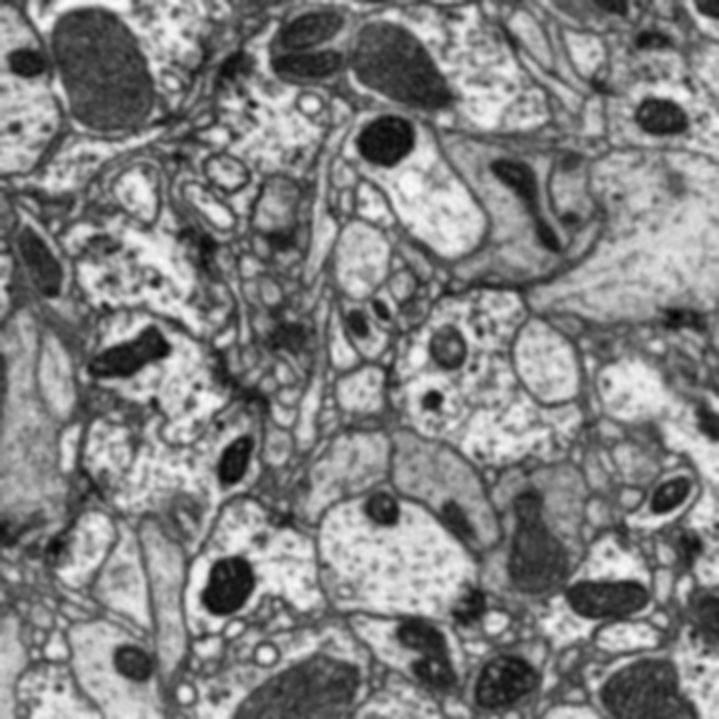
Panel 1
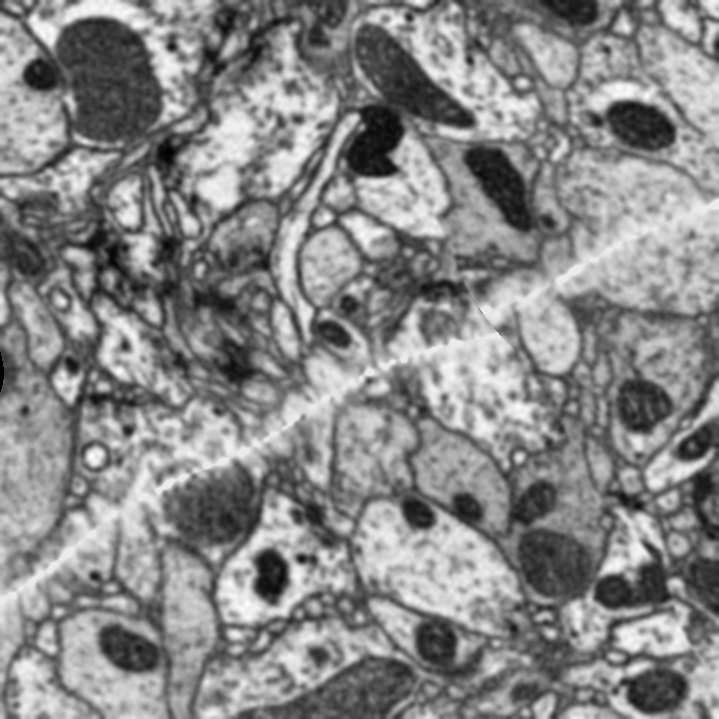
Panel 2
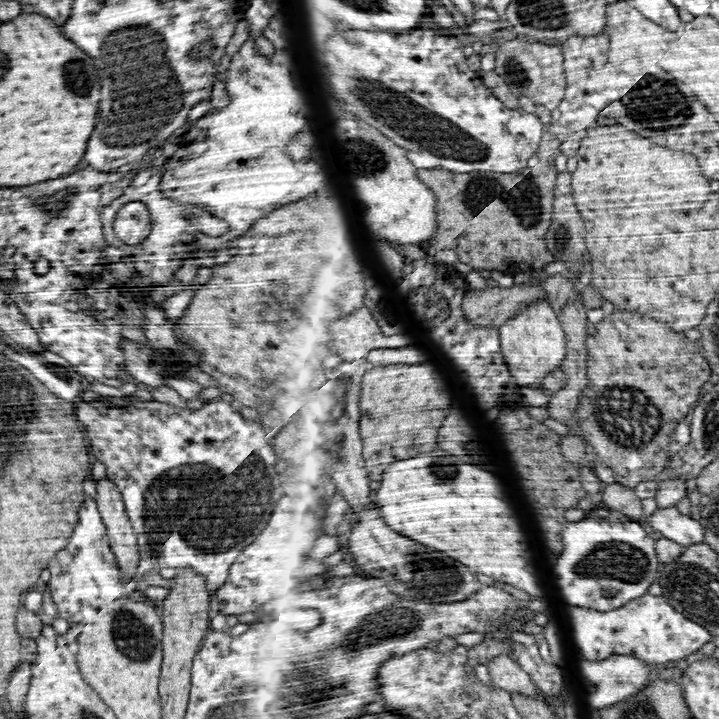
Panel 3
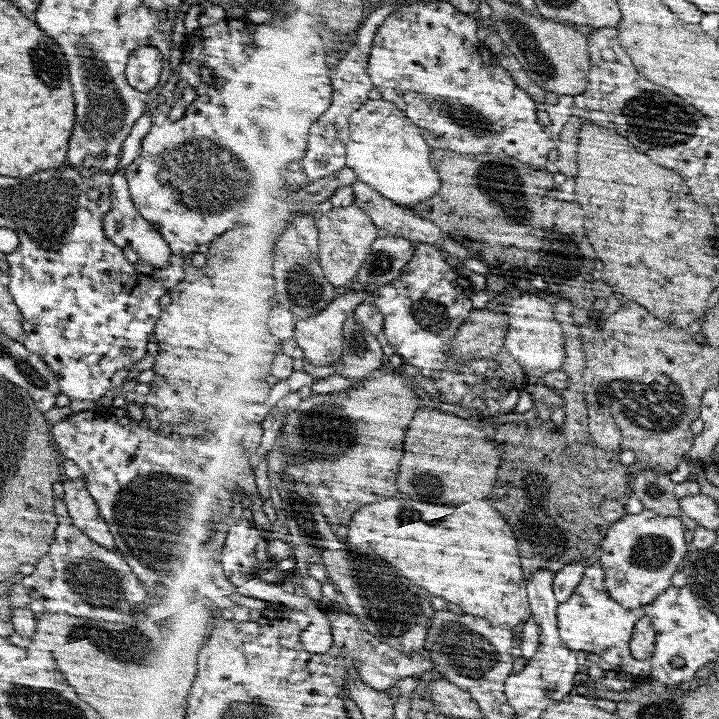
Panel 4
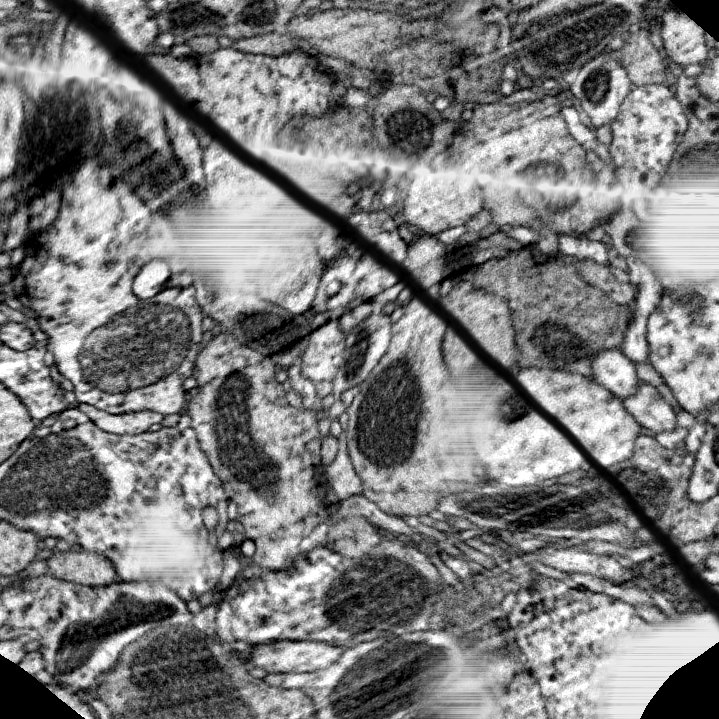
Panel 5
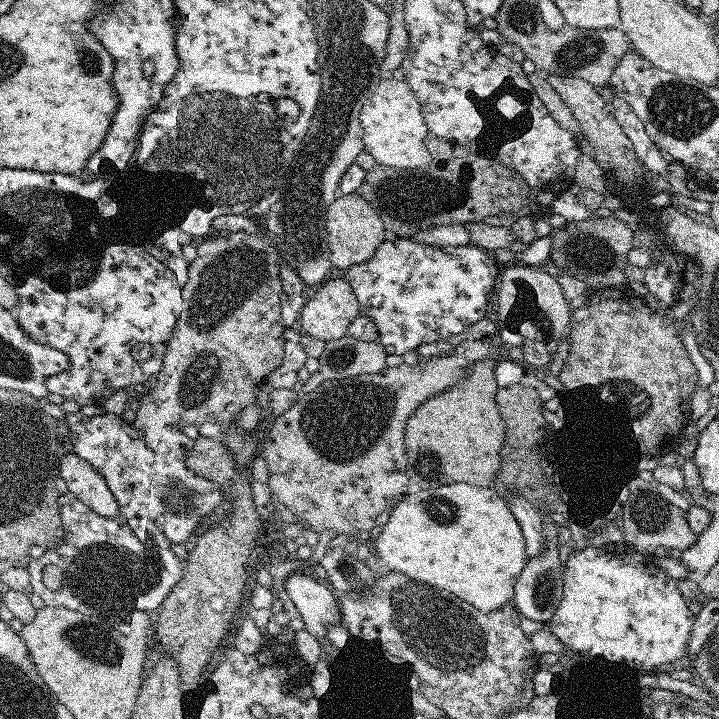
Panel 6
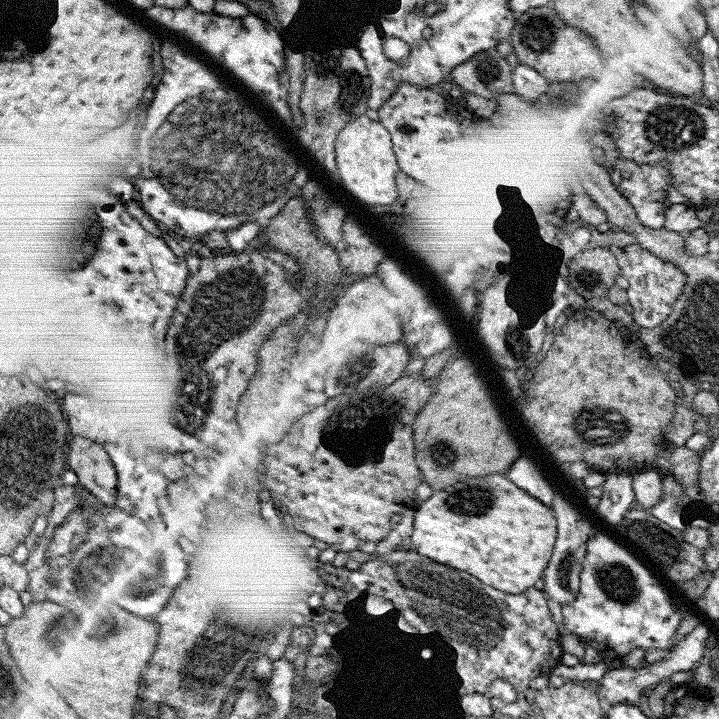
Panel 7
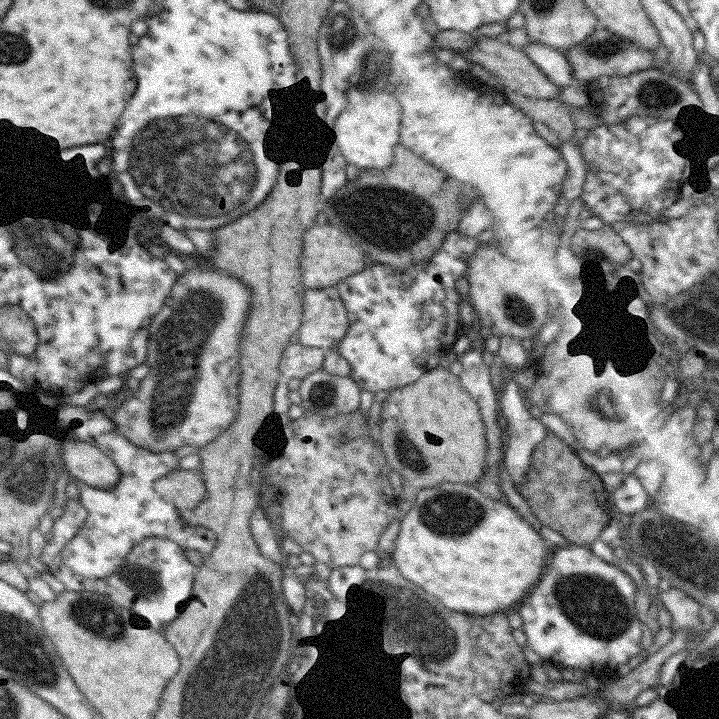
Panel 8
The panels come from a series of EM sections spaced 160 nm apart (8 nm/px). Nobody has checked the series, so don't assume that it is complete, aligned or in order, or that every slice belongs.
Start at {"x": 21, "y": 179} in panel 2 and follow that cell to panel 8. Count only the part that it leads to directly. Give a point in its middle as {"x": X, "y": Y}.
{"x": 88, "y": 293}

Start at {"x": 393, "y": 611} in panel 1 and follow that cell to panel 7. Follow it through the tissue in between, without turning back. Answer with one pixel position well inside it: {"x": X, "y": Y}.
{"x": 484, "y": 527}

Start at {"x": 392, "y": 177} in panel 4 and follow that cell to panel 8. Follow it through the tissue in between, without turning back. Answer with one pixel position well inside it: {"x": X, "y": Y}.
{"x": 366, "y": 132}

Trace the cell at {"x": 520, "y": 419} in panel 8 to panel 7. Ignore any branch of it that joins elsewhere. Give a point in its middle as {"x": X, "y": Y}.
{"x": 562, "y": 576}

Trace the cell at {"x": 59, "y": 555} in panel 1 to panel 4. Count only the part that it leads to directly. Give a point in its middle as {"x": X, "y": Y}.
{"x": 77, "y": 579}

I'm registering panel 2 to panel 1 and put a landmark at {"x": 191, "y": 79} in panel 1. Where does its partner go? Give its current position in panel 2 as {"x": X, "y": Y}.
{"x": 208, "y": 79}

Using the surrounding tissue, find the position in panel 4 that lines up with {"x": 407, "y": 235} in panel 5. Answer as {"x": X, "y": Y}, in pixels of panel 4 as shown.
{"x": 478, "y": 320}

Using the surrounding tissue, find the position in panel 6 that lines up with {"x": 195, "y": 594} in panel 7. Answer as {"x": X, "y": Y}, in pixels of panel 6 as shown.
{"x": 186, "y": 587}

